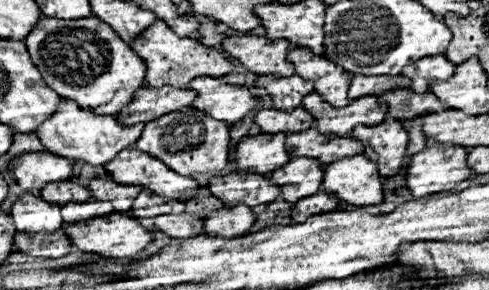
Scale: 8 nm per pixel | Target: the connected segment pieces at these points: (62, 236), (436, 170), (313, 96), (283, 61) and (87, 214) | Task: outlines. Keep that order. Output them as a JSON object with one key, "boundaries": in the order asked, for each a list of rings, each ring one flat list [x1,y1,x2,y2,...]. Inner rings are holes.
{"boundaries":[[[57,230,53,234,37,234,37,236,15,236,15,246,23,254,29,256,43,256,43,258,61,258,67,256,71,250,71,240,65,230]],[[435,144,411,156,411,166,407,166,407,188,415,198,421,198,433,192,453,190,457,182,469,176,467,148]],[[311,92,303,98,303,108,317,120,319,132,337,136,349,136,357,124,379,124,387,116,387,104,381,104,373,96,363,96,345,108,335,108,321,100,317,92]],[[229,36,223,40,223,50,237,58,245,68,255,74,275,74,275,76,293,76,295,68,287,60,289,42,287,40,269,40,267,36]],[[97,200,69,202,69,204,63,206,63,220,67,224,75,224,75,222,89,220,89,218,95,218,95,216,105,216,111,210,113,210,111,202,97,202]]]}

